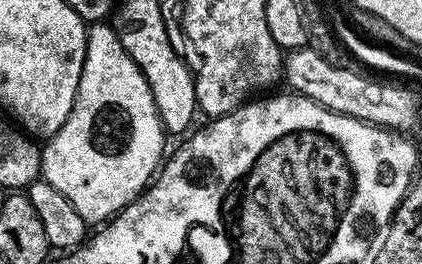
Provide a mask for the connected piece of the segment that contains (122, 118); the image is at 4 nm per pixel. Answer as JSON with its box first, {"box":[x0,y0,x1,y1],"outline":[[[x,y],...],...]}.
{"box":[40,23,165,226],"outline":[[[93,23],[88,28],[86,58],[74,106],[62,130],[50,137],[40,153],[42,179],[50,182],[54,190],[62,190],[62,194],[74,202],[74,210],[82,214],[87,224],[100,226],[123,210],[131,200],[135,200],[157,175],[165,155],[164,139],[164,125],[160,123],[160,115],[142,70],[138,70],[130,54],[126,54],[122,42],[118,42],[118,34],[112,29],[111,23]]]}

